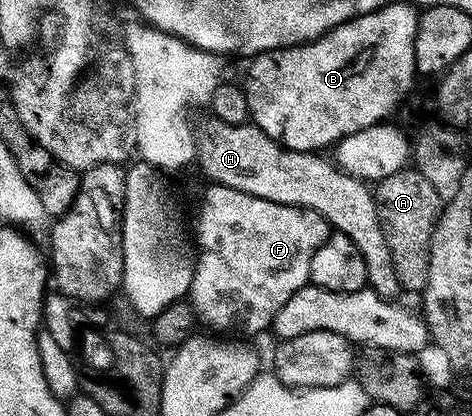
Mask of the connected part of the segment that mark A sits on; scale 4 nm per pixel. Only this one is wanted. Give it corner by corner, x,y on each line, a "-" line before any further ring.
406,168
382,178
376,183
375,197
379,224
382,225
383,235
386,236
391,260
394,261
395,272
398,274
398,280
401,281
402,291
424,291
429,280
429,247
432,244
433,229
437,227
437,222
441,218
443,199
439,196
439,192
435,192
435,188
431,188
431,180
427,180
427,176
423,176
416,168

